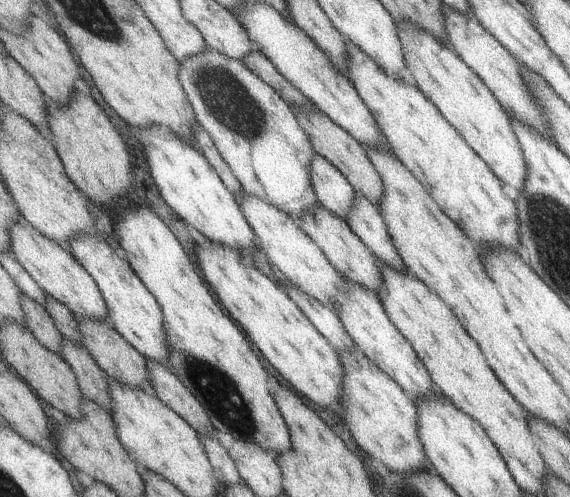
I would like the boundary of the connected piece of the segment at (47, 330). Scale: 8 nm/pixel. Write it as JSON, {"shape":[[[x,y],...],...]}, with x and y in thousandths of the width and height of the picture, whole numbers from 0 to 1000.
{"shape":[[[42,592],[35,596],[35,612],[42,624],[42,652],[46,652],[49,666],[56,668],[56,674],[77,700],[109,716],[105,688],[112,680],[98,660],[95,644],[89,642],[81,620]]]}

